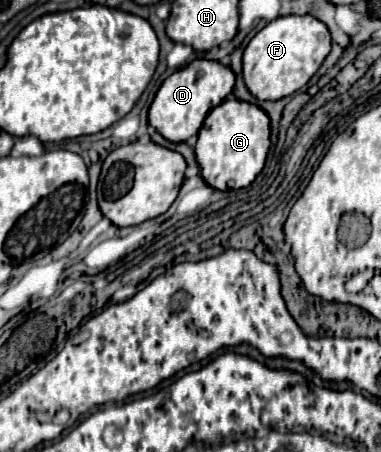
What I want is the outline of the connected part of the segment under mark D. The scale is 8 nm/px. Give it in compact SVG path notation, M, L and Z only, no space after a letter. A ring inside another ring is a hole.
M194 60L164 80L150 106L150 124L170 142L194 140L210 110L232 94L234 84L236 76L228 66L222 66L216 60Z

